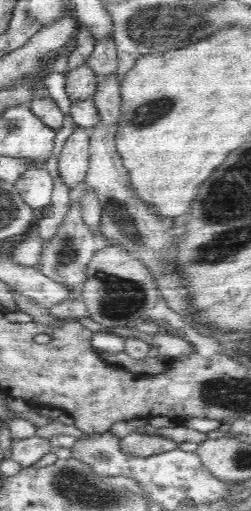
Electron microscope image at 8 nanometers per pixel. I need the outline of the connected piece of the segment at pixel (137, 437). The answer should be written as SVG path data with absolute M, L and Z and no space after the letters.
M137 432L127 434L121 439L121 451L133 457L149 457L179 448L180 444L167 437L143 435Z

